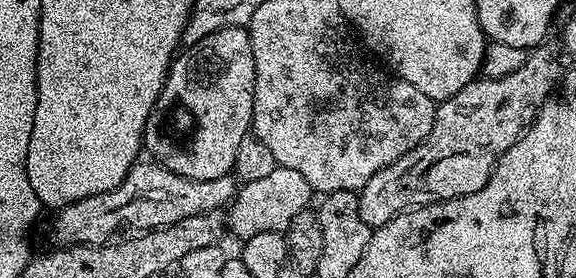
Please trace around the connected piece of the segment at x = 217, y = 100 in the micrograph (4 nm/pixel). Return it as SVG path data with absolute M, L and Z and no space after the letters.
M230 26L209 32L209 36L190 43L186 49L172 61L161 96L145 124L143 145L146 153L151 153L148 155L166 170L193 180L217 180L217 176L234 171L237 148L251 130L255 87L253 44L250 33L244 27Z

